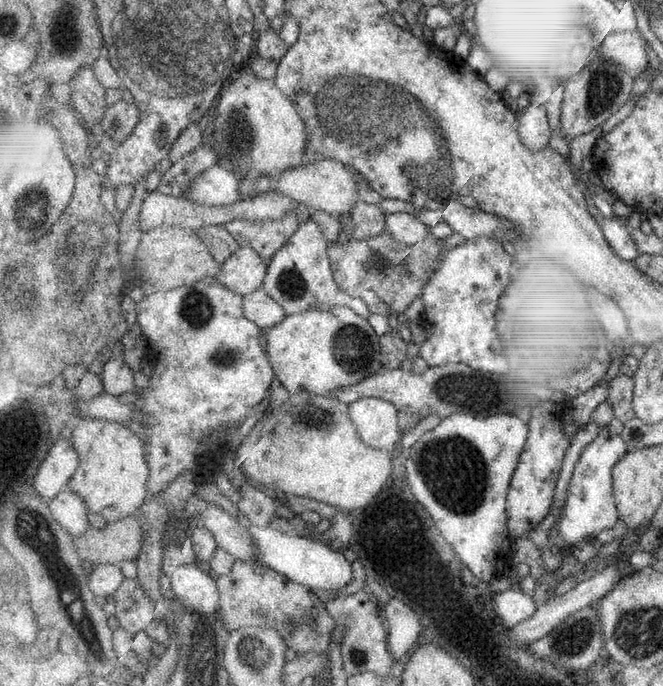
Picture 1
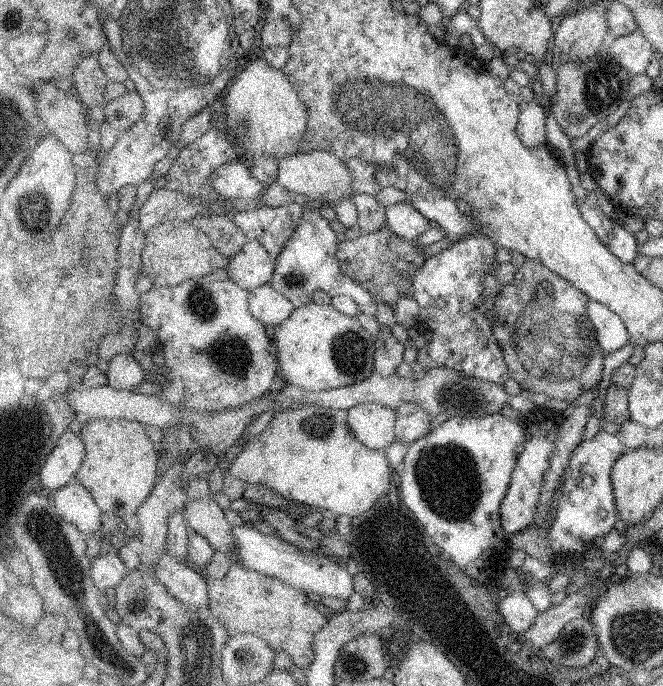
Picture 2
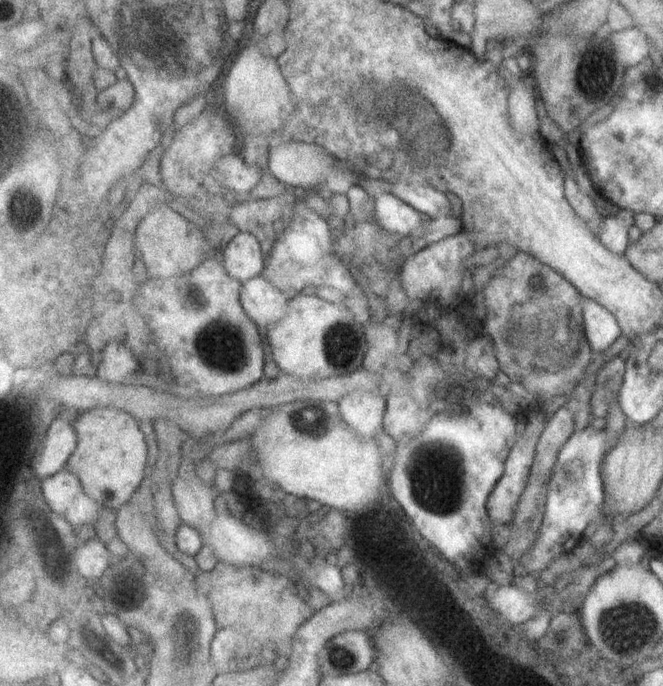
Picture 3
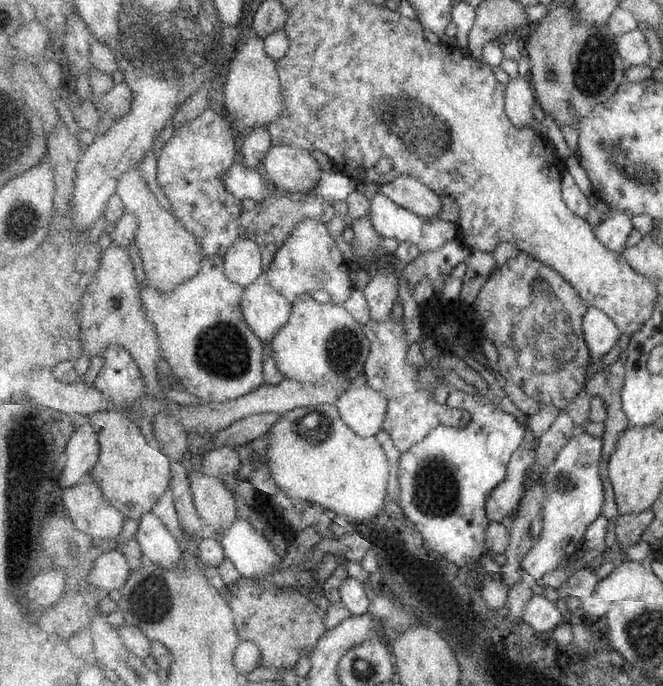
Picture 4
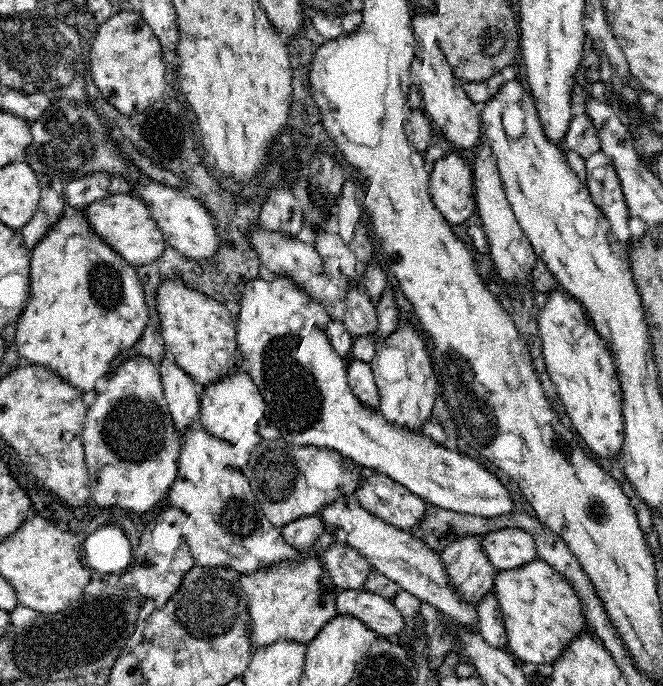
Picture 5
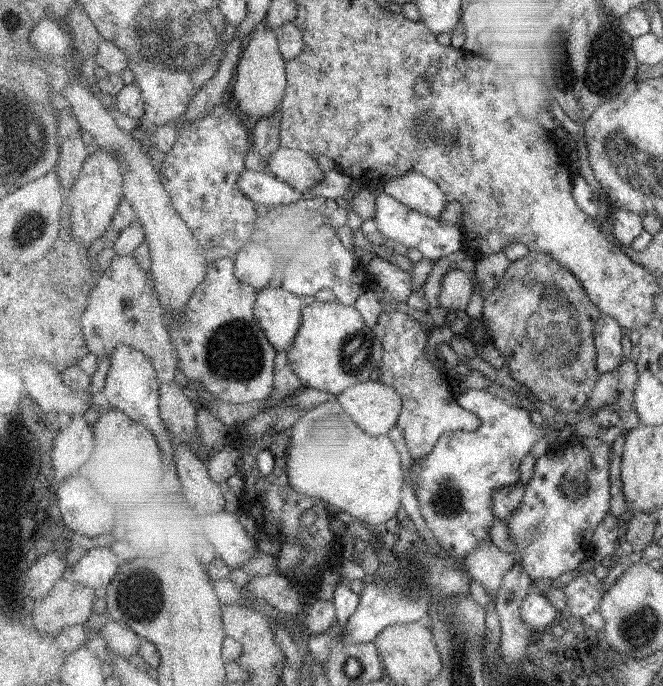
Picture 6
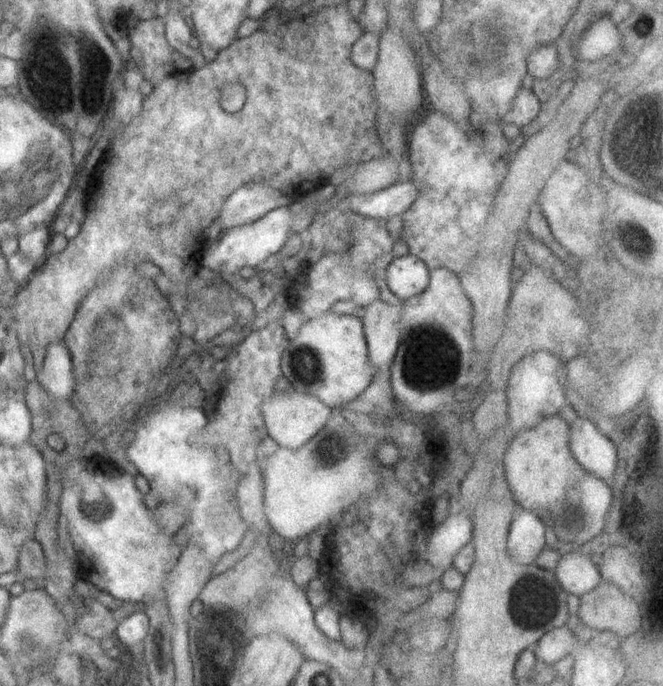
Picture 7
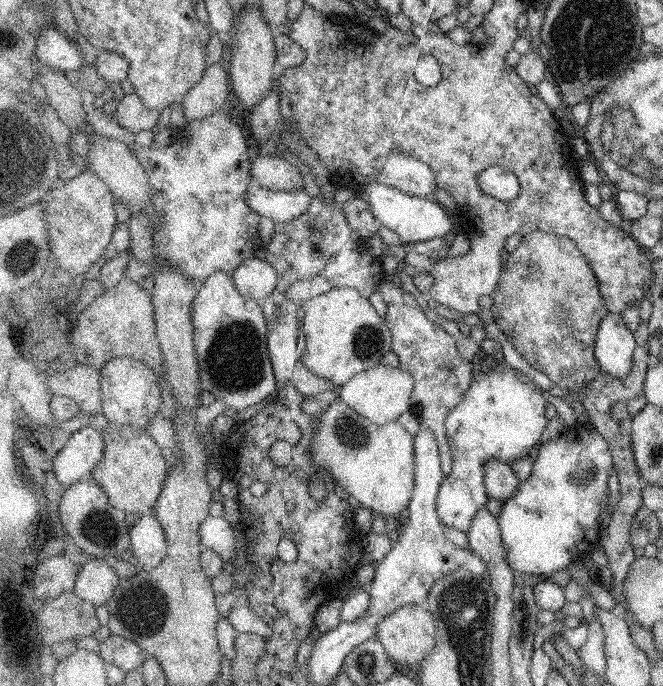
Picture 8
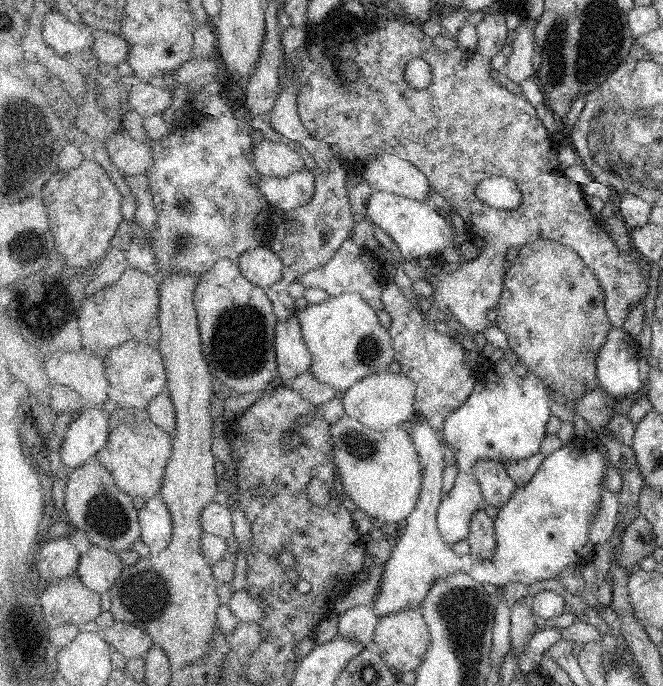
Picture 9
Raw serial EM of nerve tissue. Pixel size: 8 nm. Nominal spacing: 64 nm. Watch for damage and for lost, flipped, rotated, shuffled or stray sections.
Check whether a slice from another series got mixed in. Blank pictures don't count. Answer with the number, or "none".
5

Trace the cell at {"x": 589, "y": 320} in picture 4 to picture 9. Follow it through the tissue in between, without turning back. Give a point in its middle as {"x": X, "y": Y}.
{"x": 620, "y": 363}

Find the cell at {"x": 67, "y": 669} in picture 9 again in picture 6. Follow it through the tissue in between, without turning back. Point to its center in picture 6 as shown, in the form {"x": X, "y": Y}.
{"x": 82, "y": 671}

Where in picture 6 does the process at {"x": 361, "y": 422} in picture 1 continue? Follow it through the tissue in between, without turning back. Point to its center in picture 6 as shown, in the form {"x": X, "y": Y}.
{"x": 376, "y": 407}

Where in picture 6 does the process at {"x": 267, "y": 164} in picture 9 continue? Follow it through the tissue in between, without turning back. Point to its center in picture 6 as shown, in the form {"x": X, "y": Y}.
{"x": 298, "y": 169}

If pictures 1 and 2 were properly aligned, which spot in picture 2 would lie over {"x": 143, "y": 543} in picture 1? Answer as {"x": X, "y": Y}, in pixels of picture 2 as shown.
{"x": 147, "y": 537}

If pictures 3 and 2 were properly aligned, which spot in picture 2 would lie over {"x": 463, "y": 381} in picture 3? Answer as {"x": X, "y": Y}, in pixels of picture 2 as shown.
{"x": 473, "y": 388}

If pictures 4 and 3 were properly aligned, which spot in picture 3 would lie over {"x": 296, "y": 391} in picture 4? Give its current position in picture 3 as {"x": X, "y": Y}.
{"x": 296, "y": 386}

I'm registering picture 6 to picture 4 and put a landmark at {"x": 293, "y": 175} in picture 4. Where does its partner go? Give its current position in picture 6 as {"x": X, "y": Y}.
{"x": 303, "y": 178}

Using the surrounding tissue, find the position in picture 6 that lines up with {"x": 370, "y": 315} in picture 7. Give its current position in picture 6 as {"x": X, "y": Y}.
{"x": 293, "y": 302}

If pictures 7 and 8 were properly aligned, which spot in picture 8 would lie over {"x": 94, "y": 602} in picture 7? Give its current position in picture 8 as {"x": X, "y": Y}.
{"x": 587, "y": 571}

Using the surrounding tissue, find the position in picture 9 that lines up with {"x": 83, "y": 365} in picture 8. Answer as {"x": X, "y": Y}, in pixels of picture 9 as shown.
{"x": 90, "y": 351}

